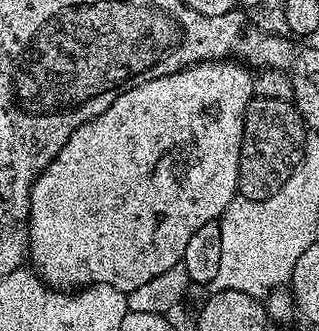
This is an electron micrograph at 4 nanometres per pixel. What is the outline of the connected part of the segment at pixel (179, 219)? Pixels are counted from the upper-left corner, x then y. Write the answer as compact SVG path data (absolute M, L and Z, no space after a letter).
M214 61L211 63L195 63L186 71L176 71L167 77L159 77L147 81L143 85L133 87L117 98L114 103L99 117L87 121L59 149L59 153L43 169L29 191L29 245L27 259L32 270L40 275L44 283L54 289L80 289L95 285L111 285L120 291L129 292L153 280L159 273L167 272L172 266L180 264L185 258L187 241L191 241L201 226L216 223L221 215L231 205L231 201L238 194L237 178L239 177L239 153L243 141L243 125L245 124L245 110L249 100L254 98L253 75L248 66L237 61Z

